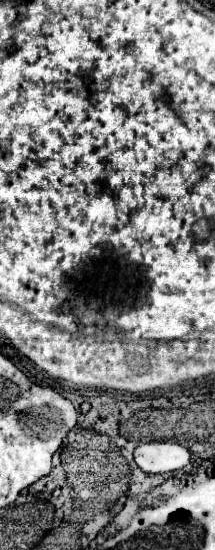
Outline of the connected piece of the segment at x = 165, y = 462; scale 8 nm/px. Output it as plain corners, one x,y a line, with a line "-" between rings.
152,441
134,449
134,463
144,473
166,473
182,469
190,461
190,451
178,443

